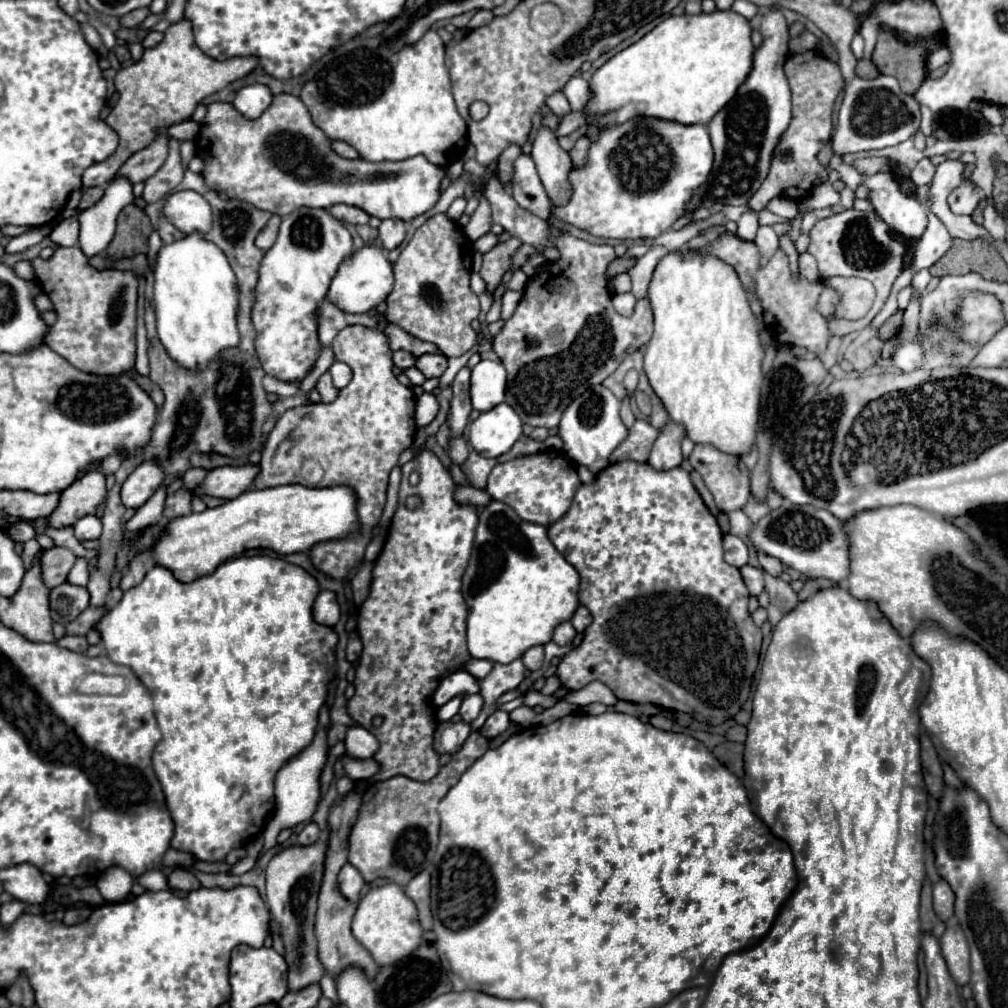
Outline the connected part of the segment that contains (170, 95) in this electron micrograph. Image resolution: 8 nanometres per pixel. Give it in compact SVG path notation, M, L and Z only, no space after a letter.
M180 20L178 24L172 24L164 32L164 40L144 50L142 58L134 62L132 66L120 68L116 72L114 84L118 92L118 104L112 108L112 112L106 118L106 124L118 134L120 144L112 156L108 156L104 162L92 164L84 176L82 184L86 188L90 186L106 186L112 176L116 176L118 168L138 150L150 146L158 130L166 124L180 124L192 118L196 106L210 94L216 94L224 90L230 82L248 76L256 66L256 58L230 58L224 62L216 62L214 58L208 58L194 42L192 38L192 26L188 20Z

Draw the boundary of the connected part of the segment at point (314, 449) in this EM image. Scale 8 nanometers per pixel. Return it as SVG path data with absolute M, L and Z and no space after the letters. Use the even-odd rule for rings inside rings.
M378 316L378 330L346 326L334 338L334 356L352 368L352 382L338 392L334 402L296 406L278 418L264 444L262 460L258 464L260 472L254 480L256 490L286 484L302 484L308 488L350 486L354 490L358 530L342 540L318 542L308 552L314 568L334 580L344 580L348 572L362 562L372 530L376 528L386 504L390 470L398 464L400 454L410 448L416 432L416 397L392 374L392 350L382 334L384 324L386 320ZM308 458L318 460L322 466L320 482L304 478L302 466Z

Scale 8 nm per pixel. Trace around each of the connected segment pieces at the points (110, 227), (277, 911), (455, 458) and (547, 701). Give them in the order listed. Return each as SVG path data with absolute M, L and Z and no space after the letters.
M116 178L108 184L102 200L98 204L94 204L88 210L76 212L66 208L62 212L62 216L76 216L80 222L80 250L92 258L102 254L116 230L116 216L120 214L120 210L128 204L134 202L132 196L132 184L124 178Z
M324 838L312 846L292 846L280 850L266 868L266 898L274 922L280 926L284 944L284 960L288 964L288 990L300 992L314 986L324 976L324 966L318 958L318 940L314 934L316 900L324 874Z
M450 436L448 446L450 446L450 458L454 464L460 464L468 458L468 444L462 436Z
M528 690L528 692L524 694L524 704L530 706L530 708L540 705L544 709L547 709L554 706L557 702L558 699L555 696L551 695L550 698L548 698L548 696L540 694L540 692L536 692L536 690Z

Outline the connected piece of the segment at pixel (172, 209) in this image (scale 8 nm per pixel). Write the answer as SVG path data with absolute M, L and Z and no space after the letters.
M194 190L172 194L164 204L164 216L184 234L206 234L212 228L212 208Z

